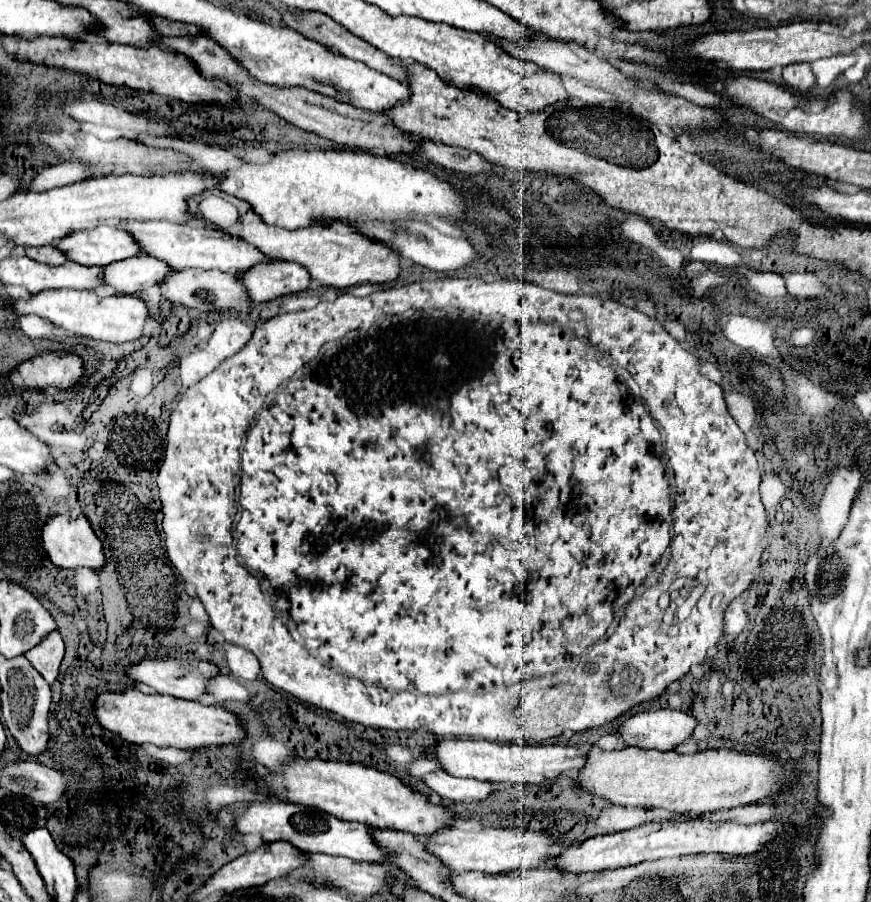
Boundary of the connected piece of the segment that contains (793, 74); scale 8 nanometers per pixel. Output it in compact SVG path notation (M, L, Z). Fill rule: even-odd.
M786 66L782 70L784 74L784 82L788 86L792 86L798 94L812 94L812 86L816 82L814 74L812 74L812 68L810 66Z

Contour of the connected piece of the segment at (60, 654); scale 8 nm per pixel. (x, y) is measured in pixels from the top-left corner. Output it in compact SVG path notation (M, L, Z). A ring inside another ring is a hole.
M52 632L52 636L44 640L44 644L38 644L36 648L32 648L32 652L26 652L24 656L28 656L30 664L44 676L48 684L54 684L54 680L58 678L60 662L64 658L64 642L60 638L60 632Z

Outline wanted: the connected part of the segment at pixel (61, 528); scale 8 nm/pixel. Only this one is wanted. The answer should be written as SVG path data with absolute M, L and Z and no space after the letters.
M58 514L58 516L50 518L46 522L46 526L42 528L42 542L44 542L44 550L50 556L50 560L60 568L100 570L102 566L106 566L102 542L98 540L98 536L94 534L94 530L90 528L90 524L84 516L72 518L70 514Z

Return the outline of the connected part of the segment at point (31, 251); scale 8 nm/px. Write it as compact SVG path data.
M28 246L26 256L44 264L64 264L64 260L68 260L68 256L54 246Z

